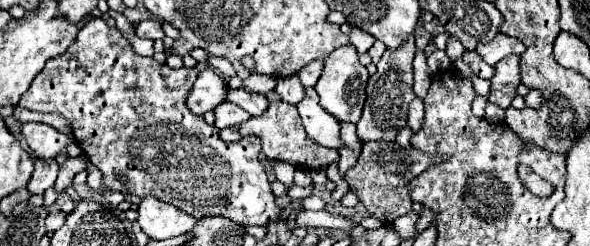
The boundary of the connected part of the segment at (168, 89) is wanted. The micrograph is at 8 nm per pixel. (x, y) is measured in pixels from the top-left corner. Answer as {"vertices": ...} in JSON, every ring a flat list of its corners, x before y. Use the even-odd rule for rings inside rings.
{"vertices":[[94,17,78,31,66,53,52,57,44,65,28,91,22,95,20,105,38,113,62,115,72,125,72,133,80,149,88,155,90,163,102,171,104,185,108,189,130,191,136,197,156,195,158,199,172,203,196,219,224,215,240,225,276,223,284,209,276,203,264,165,258,159,260,139,256,135,248,135,236,143,224,143,220,141,216,127,206,125,202,115,192,115,192,111,186,107,186,97,196,81,196,75,196,67,170,69,166,63,158,63,154,57,140,57,132,51,130,43,116,27,108,27,102,17],[168,123,172,123,172,127,184,127,176,139,196,139,200,147,208,147,208,151,212,151,212,159,216,159,216,171,212,171,212,167,204,167,204,171,176,171,176,167,168,167,168,163,144,163,144,151,148,151,148,147,160,147,160,151,164,151,164,139,168,139,168,135,156,135,152,127,168,127],[118,175,128,179,128,187,120,183]]}

